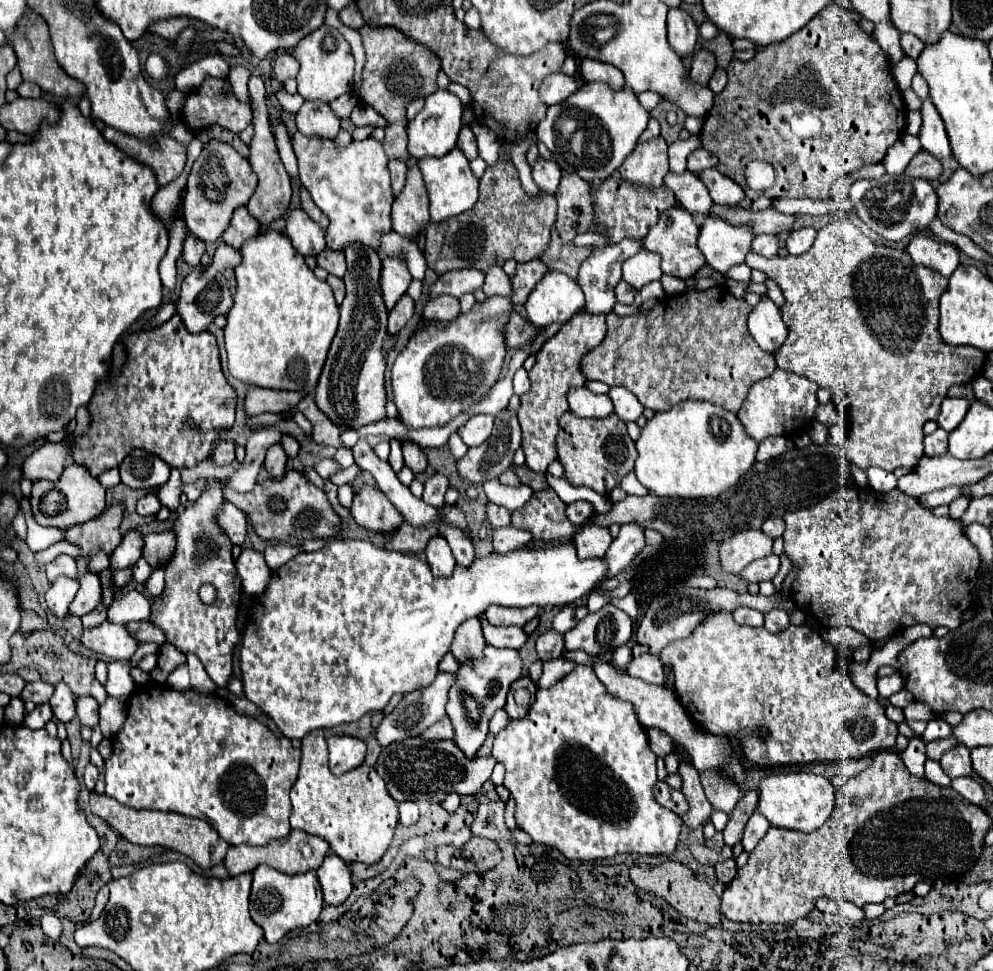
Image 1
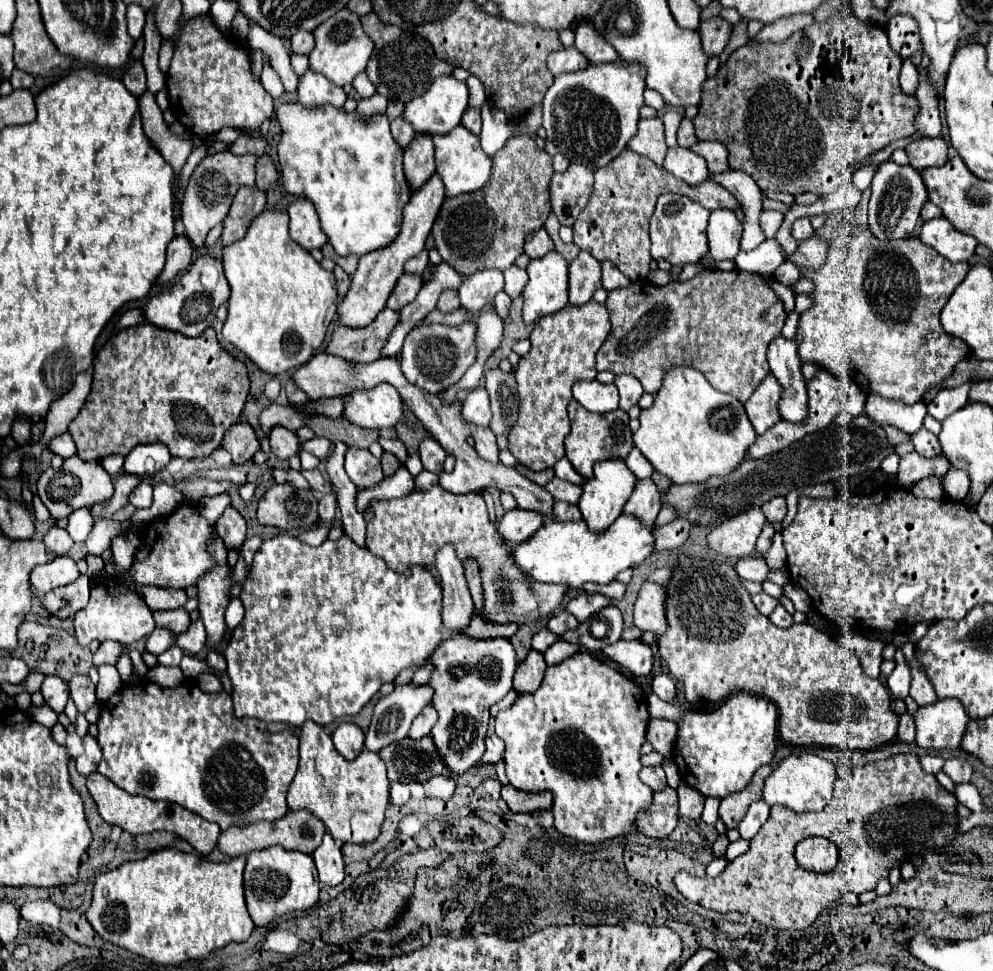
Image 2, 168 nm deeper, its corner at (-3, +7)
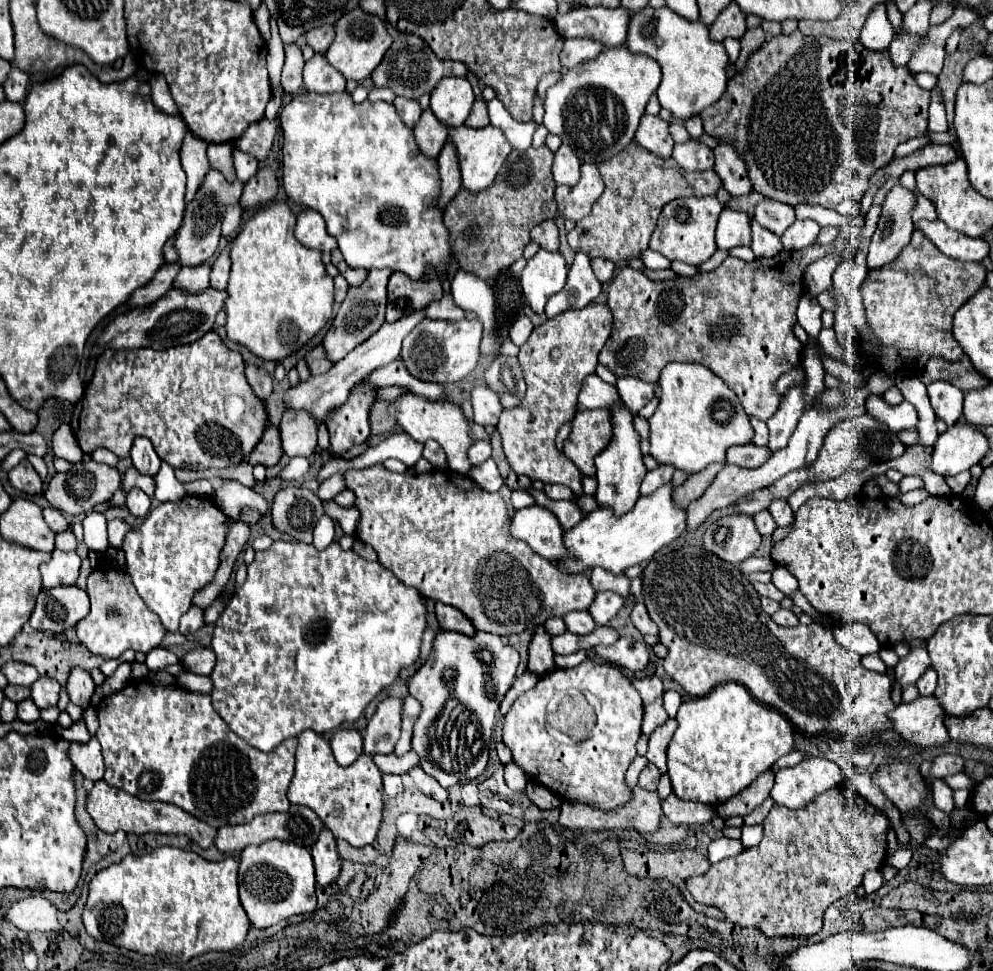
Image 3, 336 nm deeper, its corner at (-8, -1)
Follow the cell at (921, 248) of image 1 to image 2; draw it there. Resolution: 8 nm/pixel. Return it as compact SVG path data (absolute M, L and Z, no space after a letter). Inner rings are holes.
M931 219L925 221L919 233L919 239L933 247L939 255L949 259L951 263L967 261L977 247L977 241L971 235L965 235L951 227L947 219Z

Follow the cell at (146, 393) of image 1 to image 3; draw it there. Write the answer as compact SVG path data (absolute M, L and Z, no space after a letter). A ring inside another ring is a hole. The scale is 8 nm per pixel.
M208 331L202 339L194 343L168 347L164 351L104 351L98 357L92 381L88 383L82 399L74 405L74 409L76 411L72 411L68 423L72 425L78 445L84 453L106 447L114 455L124 459L130 453L132 441L142 435L152 441L162 461L172 467L190 469L240 465L258 445L268 425L268 411L264 407L264 401L254 395L244 377L242 355L228 349L216 331Z

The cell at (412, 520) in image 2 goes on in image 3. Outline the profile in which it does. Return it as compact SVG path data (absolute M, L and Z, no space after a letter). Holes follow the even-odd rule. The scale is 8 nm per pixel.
M376 463L372 467L364 467L364 469L348 469L344 473L344 481L348 485L350 491L354 491L356 499L354 499L354 507L360 511L360 521L356 525L356 535L360 541L364 541L366 545L370 545L376 553L378 553L378 561L390 569L402 583L406 583L408 587L418 589L422 595L426 595L428 599L434 601L442 601L446 605L452 605L456 609L460 609L476 629L488 631L488 633L496 633L500 637L512 635L512 633L522 633L528 629L534 629L536 625L542 625L548 617L552 615L568 615L570 611L576 609L588 609L590 603L594 601L596 589L590 583L590 575L562 575L562 571L558 571L558 565L540 557L538 553L534 553L530 549L530 545L526 545L524 541L516 541L510 535L510 517L506 511L506 503L502 501L502 497L498 493L488 493L484 491L480 485L476 485L468 475L458 475L454 471L446 471L446 473L424 473L424 475L408 475L408 473L392 473L388 469L384 469L382 463Z

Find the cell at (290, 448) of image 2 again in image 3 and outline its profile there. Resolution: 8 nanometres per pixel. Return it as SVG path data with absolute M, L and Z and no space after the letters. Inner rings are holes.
M286 409L280 423L284 453L288 457L300 455L310 459L316 447L316 431L318 431L318 423L314 415L310 415L310 411Z

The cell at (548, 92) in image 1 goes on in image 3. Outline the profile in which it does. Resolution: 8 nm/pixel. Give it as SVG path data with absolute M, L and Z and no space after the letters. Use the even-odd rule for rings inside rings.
M572 37L564 41L564 49L560 53L560 61L562 67L570 69L582 61L590 61L598 55L598 51L602 51L600 41L588 39L588 37Z

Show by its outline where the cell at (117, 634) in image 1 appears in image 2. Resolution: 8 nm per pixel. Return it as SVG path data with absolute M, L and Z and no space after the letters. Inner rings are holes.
M99 581L91 589L91 599L85 609L75 615L75 637L81 645L89 645L91 641L119 641L123 645L131 645L143 637L147 637L155 629L155 621L151 609L145 605L143 597L135 591L127 591L117 581Z

